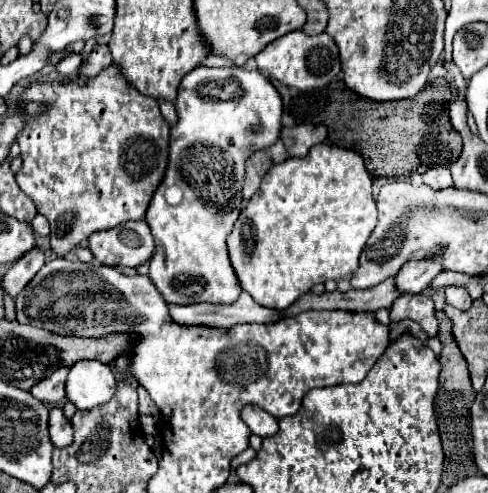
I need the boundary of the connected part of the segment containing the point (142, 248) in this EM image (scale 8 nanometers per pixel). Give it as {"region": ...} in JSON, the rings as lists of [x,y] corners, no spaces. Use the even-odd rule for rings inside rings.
{"region":[[[128,221],[114,229],[96,231],[88,243],[92,255],[110,267],[136,269],[154,255],[154,239],[146,221]]]}

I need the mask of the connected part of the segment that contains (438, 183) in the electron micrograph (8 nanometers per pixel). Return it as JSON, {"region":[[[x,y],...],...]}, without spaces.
{"region":[[[434,167],[434,169],[426,171],[422,177],[424,177],[424,183],[430,185],[432,189],[452,187],[452,175],[450,175],[450,169],[446,169],[446,167]]]}

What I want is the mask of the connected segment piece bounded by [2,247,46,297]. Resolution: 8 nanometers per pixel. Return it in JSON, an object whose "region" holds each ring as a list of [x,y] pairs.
{"region":[[[40,247],[30,249],[16,263],[12,263],[2,279],[2,289],[10,293],[10,297],[16,297],[16,293],[20,293],[20,289],[28,285],[28,281],[42,269],[44,263],[44,251]]]}

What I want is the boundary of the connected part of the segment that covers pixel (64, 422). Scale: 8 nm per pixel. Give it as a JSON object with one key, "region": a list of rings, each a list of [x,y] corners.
{"region":[[[60,407],[50,409],[48,431],[50,431],[50,441],[54,447],[62,449],[62,447],[68,447],[72,443],[72,427],[70,427],[70,421],[64,417]]]}

